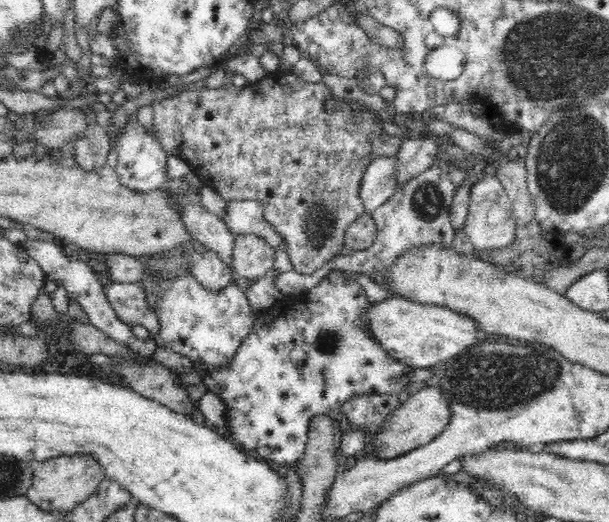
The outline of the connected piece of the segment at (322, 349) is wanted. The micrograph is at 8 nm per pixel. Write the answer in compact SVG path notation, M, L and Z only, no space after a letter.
M335 269L321 280L318 287L319 295L307 293L309 303L299 305L301 317L297 319L287 319L286 299L260 310L231 363L207 372L202 379L208 391L220 396L229 407L233 440L237 439L247 451L257 453L259 460L271 459L285 466L296 463L306 450L311 421L319 415L338 412L346 401L355 396L378 393L405 397L411 393L412 375L416 368L393 358L368 333L364 317L371 301L359 282L349 278L349 273Z

